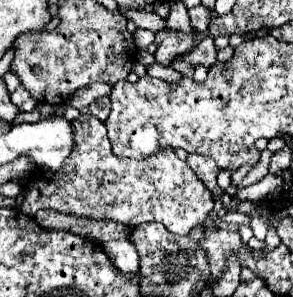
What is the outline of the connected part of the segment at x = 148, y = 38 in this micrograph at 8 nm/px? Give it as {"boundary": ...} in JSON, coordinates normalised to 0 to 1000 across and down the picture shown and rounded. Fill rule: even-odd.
{"boundary":[[[464,98],[457,111],[457,145],[471,165],[505,165],[526,145],[526,111],[498,98]]]}

